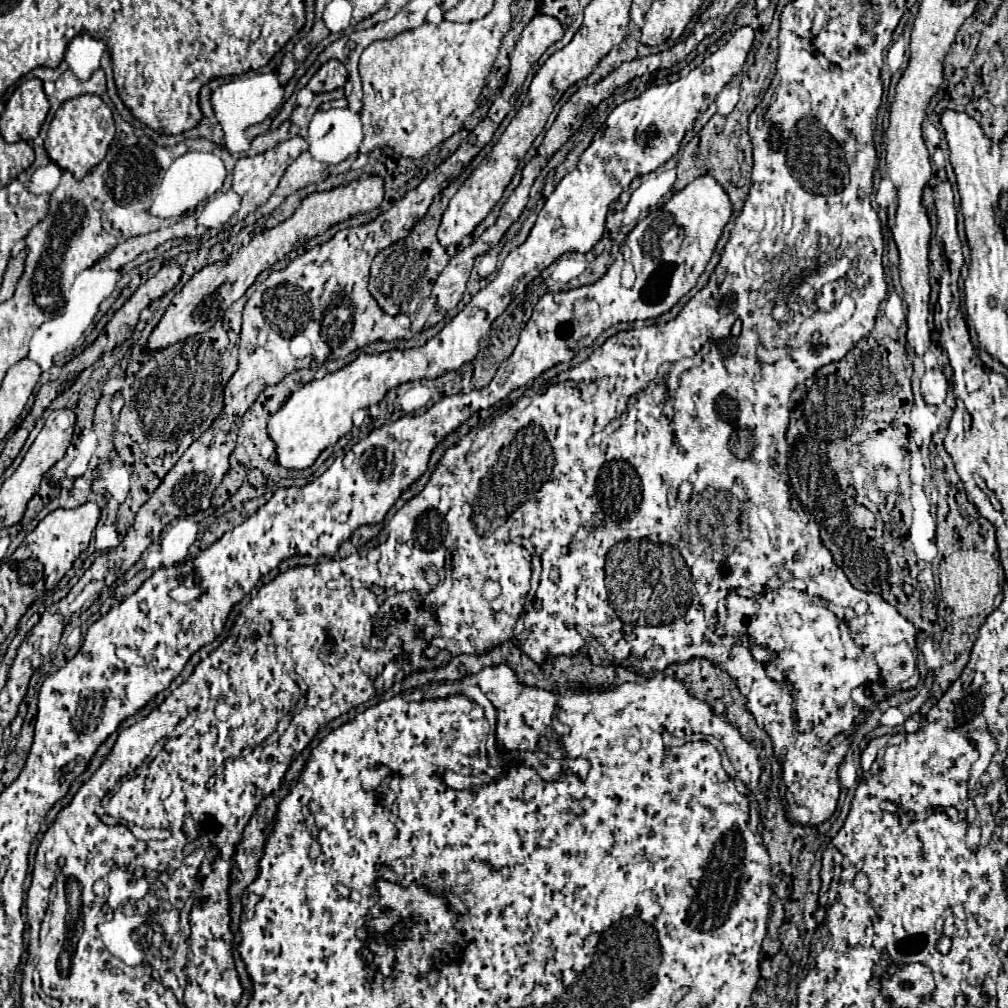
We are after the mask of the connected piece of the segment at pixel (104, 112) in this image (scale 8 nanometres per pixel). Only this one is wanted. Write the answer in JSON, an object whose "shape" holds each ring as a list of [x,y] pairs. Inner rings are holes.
{"shape":[[[83,94],[59,106],[47,132],[45,150],[55,164],[69,170],[77,180],[83,180],[83,176],[105,158],[113,136],[115,122],[109,106],[95,94]]]}

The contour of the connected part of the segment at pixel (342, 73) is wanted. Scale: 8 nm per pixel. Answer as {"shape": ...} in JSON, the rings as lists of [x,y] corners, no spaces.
{"shape":[[[329,60],[315,72],[315,76],[309,80],[307,88],[313,94],[321,94],[321,92],[331,92],[335,88],[343,88],[345,82],[347,82],[345,66],[339,60]]]}

